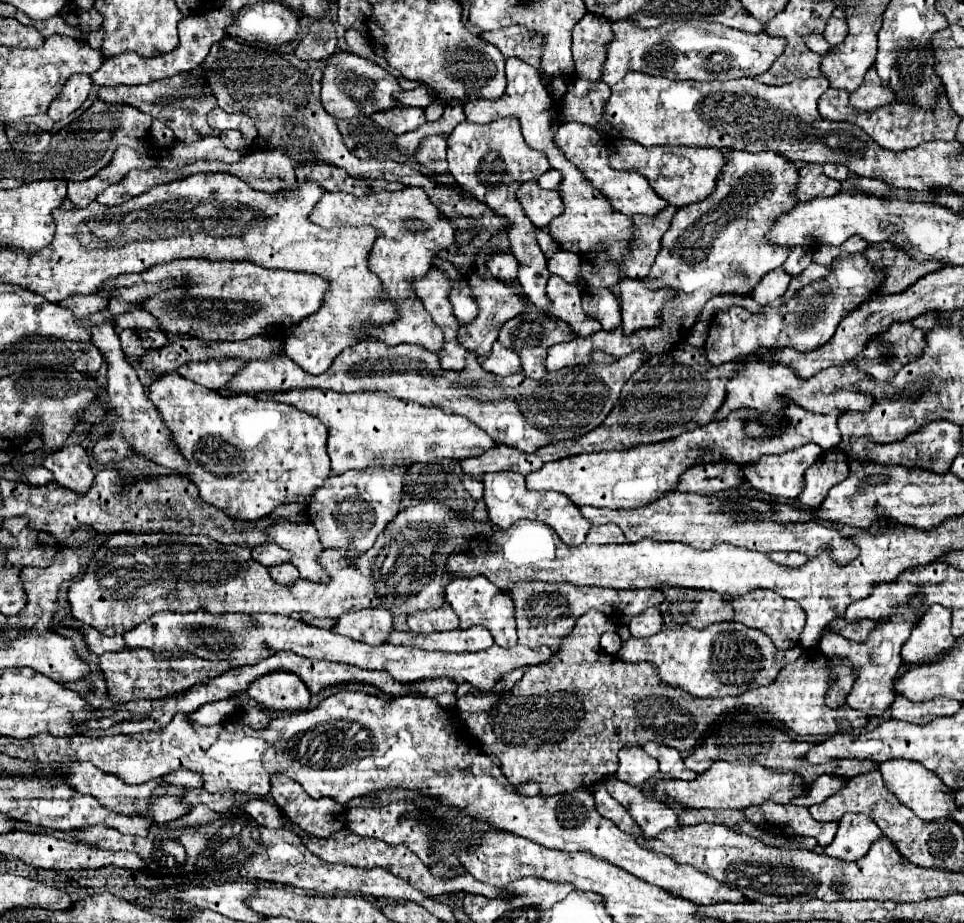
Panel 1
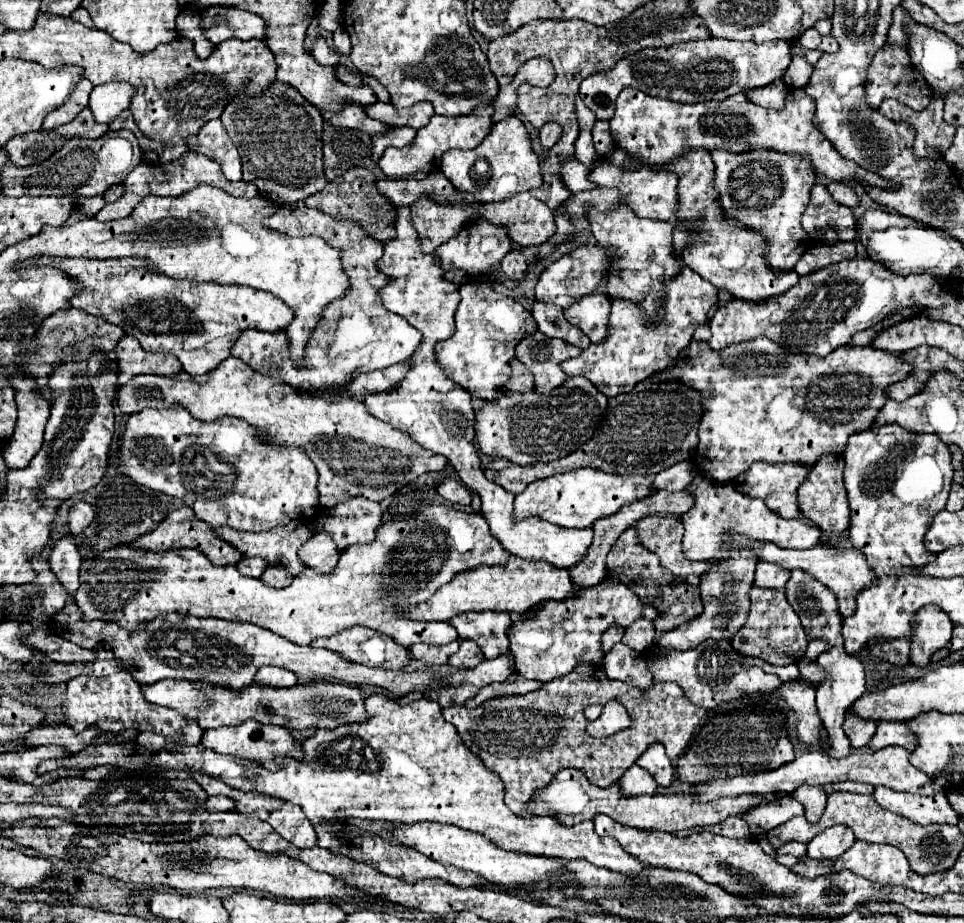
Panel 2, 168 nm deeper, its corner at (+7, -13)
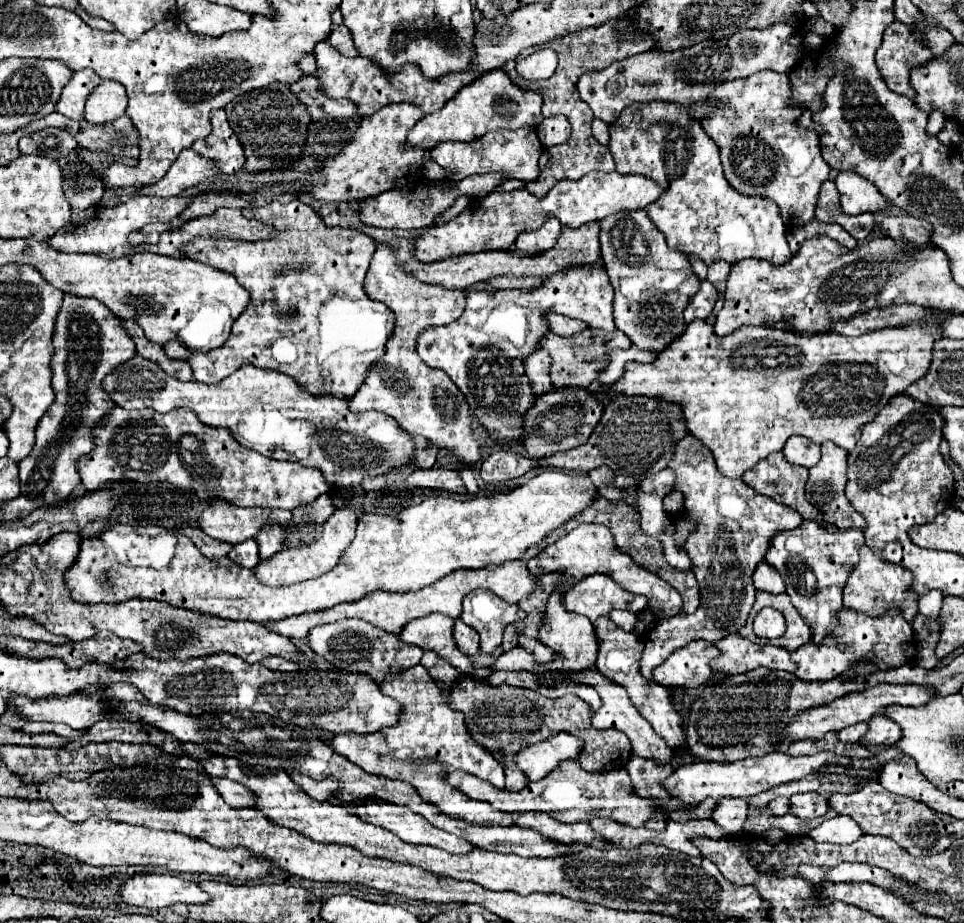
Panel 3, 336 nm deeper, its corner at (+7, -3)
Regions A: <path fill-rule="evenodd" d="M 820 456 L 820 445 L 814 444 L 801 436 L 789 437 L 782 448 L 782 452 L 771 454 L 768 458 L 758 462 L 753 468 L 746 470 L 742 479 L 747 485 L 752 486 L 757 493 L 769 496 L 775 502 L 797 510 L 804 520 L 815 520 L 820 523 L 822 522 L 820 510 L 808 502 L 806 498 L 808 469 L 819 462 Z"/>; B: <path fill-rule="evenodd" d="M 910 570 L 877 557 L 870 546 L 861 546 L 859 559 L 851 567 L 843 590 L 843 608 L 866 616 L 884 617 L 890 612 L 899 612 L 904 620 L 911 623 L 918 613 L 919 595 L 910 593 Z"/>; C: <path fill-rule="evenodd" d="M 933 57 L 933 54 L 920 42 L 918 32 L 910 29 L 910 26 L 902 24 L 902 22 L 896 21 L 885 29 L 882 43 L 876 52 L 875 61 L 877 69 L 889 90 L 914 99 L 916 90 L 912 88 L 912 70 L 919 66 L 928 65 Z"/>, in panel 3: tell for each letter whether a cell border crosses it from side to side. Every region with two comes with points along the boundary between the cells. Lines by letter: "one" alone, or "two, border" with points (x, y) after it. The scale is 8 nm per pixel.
A: two, border (782, 452), (782, 455), (790, 463), (802, 465), (807, 469)
B: one
C: one

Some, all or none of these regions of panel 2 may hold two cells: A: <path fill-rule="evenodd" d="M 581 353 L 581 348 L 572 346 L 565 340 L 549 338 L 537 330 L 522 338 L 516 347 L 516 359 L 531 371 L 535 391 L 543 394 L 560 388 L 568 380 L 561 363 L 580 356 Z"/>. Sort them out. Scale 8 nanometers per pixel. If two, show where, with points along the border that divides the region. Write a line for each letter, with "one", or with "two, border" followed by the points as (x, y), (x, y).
A: one

